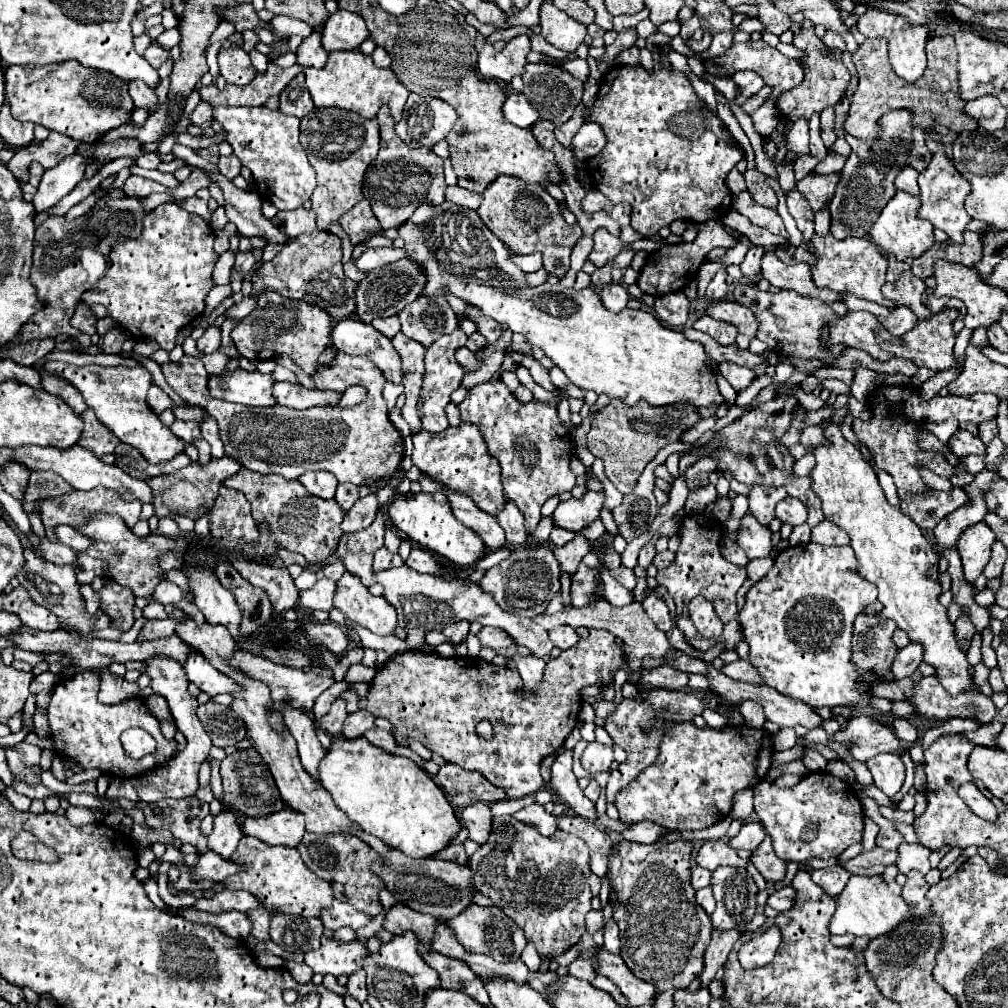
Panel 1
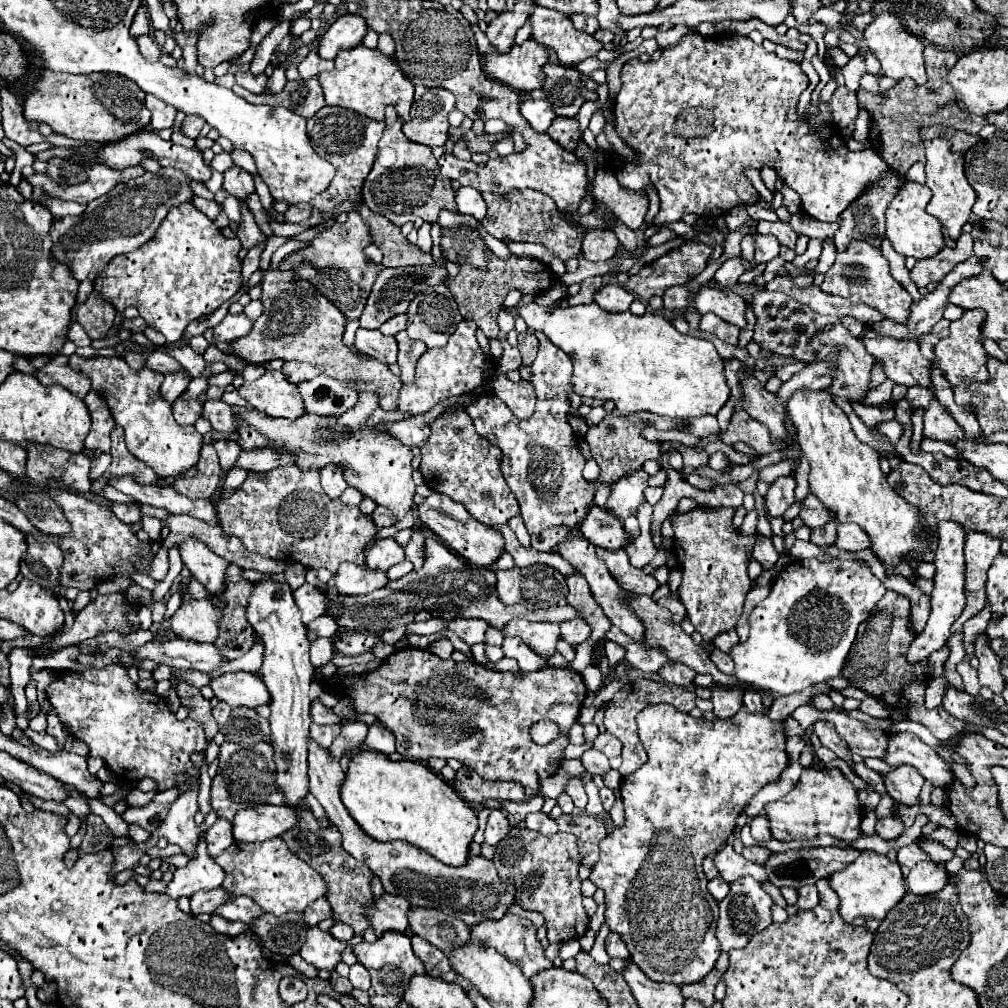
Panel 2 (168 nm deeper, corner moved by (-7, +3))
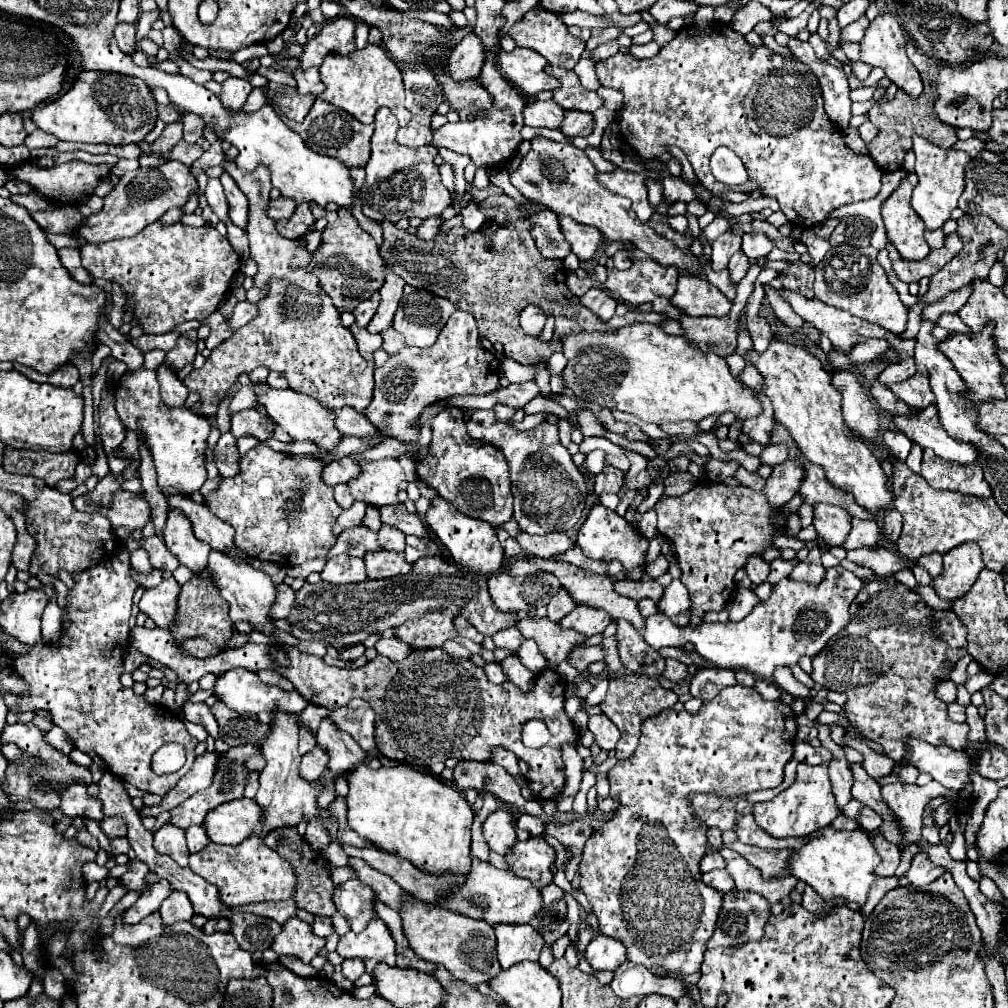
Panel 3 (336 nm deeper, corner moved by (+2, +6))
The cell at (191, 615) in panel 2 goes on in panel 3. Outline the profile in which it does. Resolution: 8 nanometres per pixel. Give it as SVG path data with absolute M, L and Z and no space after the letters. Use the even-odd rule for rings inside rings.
M165 578L157 588L145 590L139 608L161 628L169 628L177 616L177 594L181 586L175 578Z

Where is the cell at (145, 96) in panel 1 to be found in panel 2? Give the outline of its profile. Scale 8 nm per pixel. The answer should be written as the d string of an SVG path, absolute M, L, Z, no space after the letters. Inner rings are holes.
M146 97L146 105L152 113L152 121L150 125L154 129L166 129L166 127L172 127L174 123L174 117L176 117L176 109L172 105L166 105L164 101L158 101L156 97Z

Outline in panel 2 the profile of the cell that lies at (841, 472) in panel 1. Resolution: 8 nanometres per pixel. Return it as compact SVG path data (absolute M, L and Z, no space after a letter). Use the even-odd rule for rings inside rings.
M800 389L788 399L786 411L796 427L796 441L802 455L810 463L812 493L834 511L836 521L856 523L870 535L872 549L884 561L888 575L892 575L894 565L902 561L902 553L928 549L930 537L918 529L918 509L888 485L880 469L880 455L856 439L846 413L834 403L830 391Z

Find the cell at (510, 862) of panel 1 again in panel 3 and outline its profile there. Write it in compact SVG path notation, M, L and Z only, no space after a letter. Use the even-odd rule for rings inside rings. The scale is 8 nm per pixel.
M531 836L525 842L519 840L513 848L509 848L505 860L515 876L531 880L537 890L543 890L553 882L551 866L555 864L555 850L543 836Z

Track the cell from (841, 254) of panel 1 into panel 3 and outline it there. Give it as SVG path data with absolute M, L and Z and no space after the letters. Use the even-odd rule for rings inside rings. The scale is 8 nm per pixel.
M837 246L831 248L825 258L815 266L815 298L827 302L833 308L847 310L867 322L879 324L891 334L901 336L907 326L907 308L899 300L897 290L887 282L885 270L877 262L877 250L873 246L853 248Z

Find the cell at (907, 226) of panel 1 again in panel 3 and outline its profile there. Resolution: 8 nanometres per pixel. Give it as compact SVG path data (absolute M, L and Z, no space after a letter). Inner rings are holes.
M911 172L881 208L887 236L903 260L923 260L931 252L925 240L925 224L911 208L911 192L915 186L917 174Z

